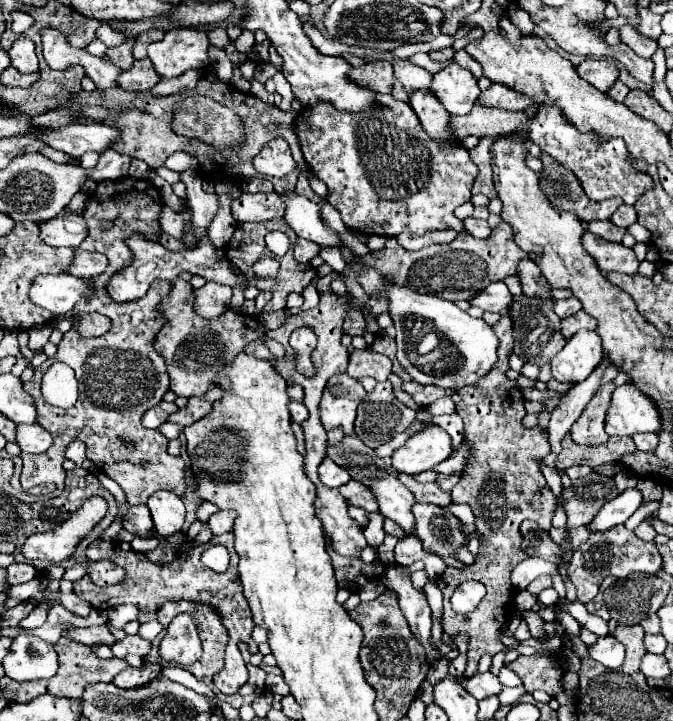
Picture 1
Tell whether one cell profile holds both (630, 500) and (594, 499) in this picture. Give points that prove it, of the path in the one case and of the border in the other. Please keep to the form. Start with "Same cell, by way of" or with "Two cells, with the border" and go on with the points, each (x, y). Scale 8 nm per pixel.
Two cells, with the border (587, 526), (602, 509), (602, 506), (606, 502), (610, 502), (612, 498), (616, 498), (619, 494)

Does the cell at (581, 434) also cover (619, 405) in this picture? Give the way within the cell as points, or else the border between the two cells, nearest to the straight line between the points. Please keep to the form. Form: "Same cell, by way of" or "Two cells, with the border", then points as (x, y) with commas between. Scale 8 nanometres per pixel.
Two cells, with the border (609, 436), (605, 429), (605, 417), (608, 408), (610, 407), (610, 400), (612, 399), (612, 392), (614, 392), (615, 386)

